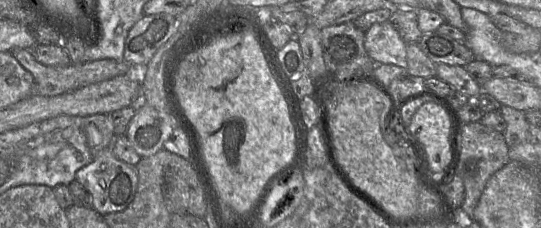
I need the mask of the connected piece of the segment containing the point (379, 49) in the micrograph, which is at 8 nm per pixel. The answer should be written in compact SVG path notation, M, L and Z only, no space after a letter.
M389 21L375 23L365 32L364 47L376 64L407 68L407 43Z

